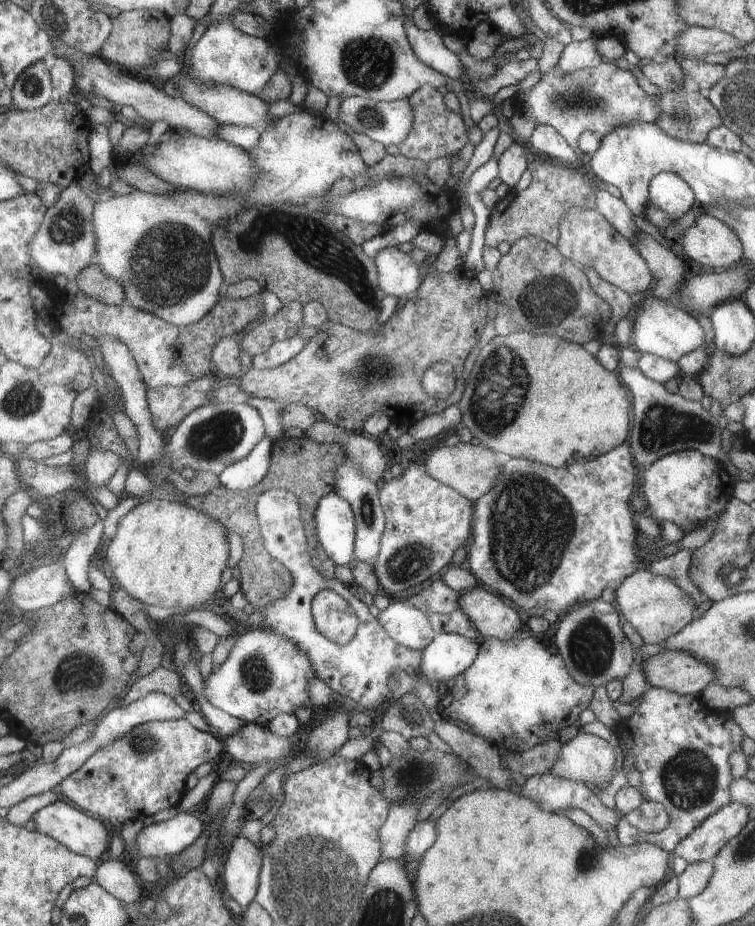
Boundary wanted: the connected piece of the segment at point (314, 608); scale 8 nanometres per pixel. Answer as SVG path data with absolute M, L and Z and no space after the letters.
M321 590L314 596L310 611L316 630L324 637L347 645L357 632L359 620L353 606L334 590Z

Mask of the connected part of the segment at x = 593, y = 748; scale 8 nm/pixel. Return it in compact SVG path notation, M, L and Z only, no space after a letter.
M579 731L569 742L563 744L564 748L560 751L560 756L556 764L551 768L553 775L570 779L573 781L592 782L602 784L606 788L607 784L612 781L612 772L616 766L616 752L614 748L597 735Z

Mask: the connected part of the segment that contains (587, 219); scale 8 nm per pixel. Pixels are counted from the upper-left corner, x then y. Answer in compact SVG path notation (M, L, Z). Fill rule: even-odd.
M570 208L565 219L561 220L557 247L568 260L584 266L590 273L596 272L604 280L630 295L646 292L651 288L653 273L637 245L622 236L605 216L594 209Z

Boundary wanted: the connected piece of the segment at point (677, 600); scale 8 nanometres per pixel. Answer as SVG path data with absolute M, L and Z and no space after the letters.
M642 569L630 575L615 592L614 604L622 616L622 621L632 624L646 644L662 644L695 618L697 604L683 588L677 585L677 579L655 575Z

